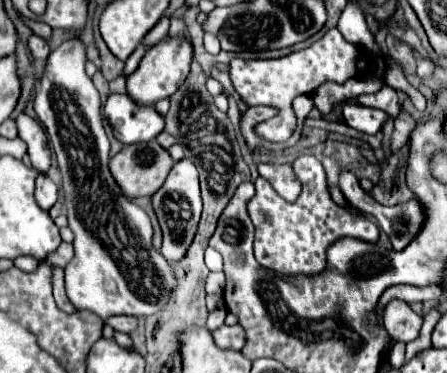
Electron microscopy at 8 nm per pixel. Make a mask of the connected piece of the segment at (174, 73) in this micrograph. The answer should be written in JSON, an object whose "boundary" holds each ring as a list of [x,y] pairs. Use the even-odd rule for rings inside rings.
{"boundary":[[[165,38],[157,42],[149,52],[143,56],[139,68],[127,76],[127,94],[135,104],[155,106],[159,100],[169,98],[179,90],[189,74],[189,66],[193,60],[193,46],[185,38]]]}

